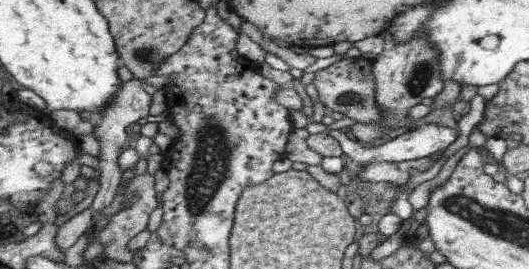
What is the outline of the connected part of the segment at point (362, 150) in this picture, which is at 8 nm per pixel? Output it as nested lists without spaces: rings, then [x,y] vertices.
[[[423,123],[423,125],[419,125],[416,129],[412,129],[412,131],[403,133],[403,135],[399,135],[399,137],[391,139],[391,141],[371,148],[363,147],[357,140],[352,141],[349,133],[337,132],[335,133],[335,137],[342,142],[344,151],[351,158],[365,165],[367,162],[375,162],[375,160],[377,160],[377,162],[389,161],[399,163],[399,161],[411,161],[411,159],[427,157],[427,155],[431,155],[431,153],[437,153],[437,151],[441,151],[441,149],[447,149],[453,141],[457,141],[458,131],[451,127],[439,127],[439,125]]]

